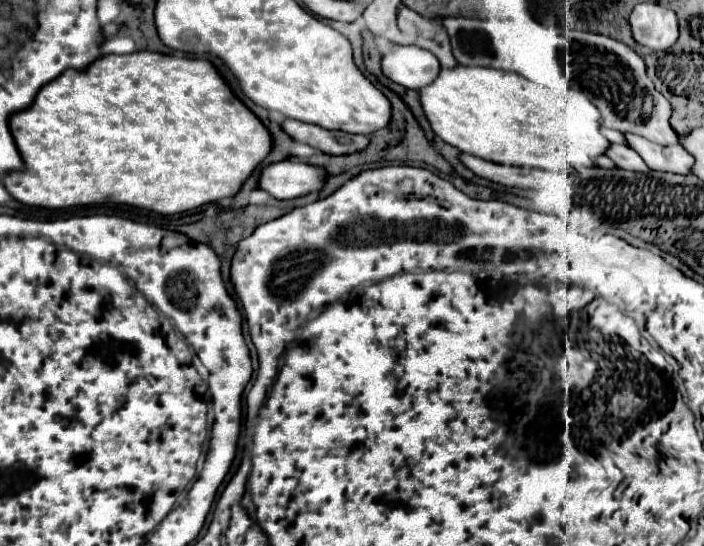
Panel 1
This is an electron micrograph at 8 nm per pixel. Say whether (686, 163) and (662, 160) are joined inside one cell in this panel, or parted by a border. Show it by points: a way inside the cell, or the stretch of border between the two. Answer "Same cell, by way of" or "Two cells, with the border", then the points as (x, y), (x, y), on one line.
Same cell, by way of (673, 164)

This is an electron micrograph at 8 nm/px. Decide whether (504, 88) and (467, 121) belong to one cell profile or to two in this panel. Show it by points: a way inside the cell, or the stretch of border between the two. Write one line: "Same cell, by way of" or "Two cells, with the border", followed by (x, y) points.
Same cell, by way of (476, 124)

